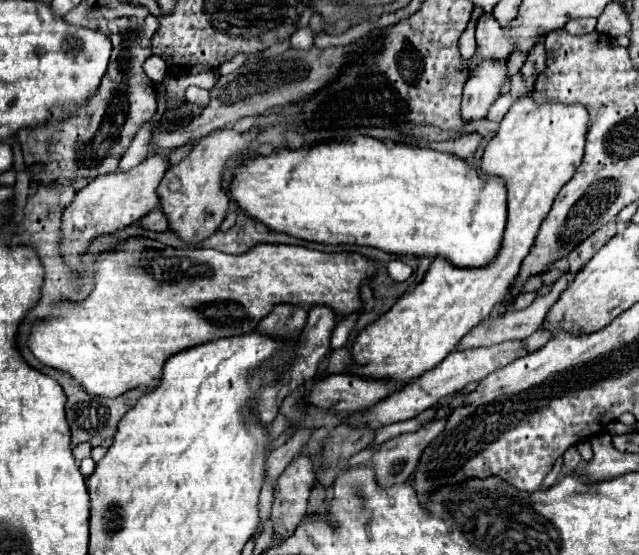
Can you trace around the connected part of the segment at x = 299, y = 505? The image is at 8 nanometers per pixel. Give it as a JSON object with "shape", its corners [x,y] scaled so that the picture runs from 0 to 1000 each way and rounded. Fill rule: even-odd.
{"shape":[[[469,816],[460,831],[454,831],[454,838],[435,859],[426,910],[429,957],[435,968],[460,960],[460,953],[476,939],[491,870],[495,870],[491,831],[479,816]]]}

